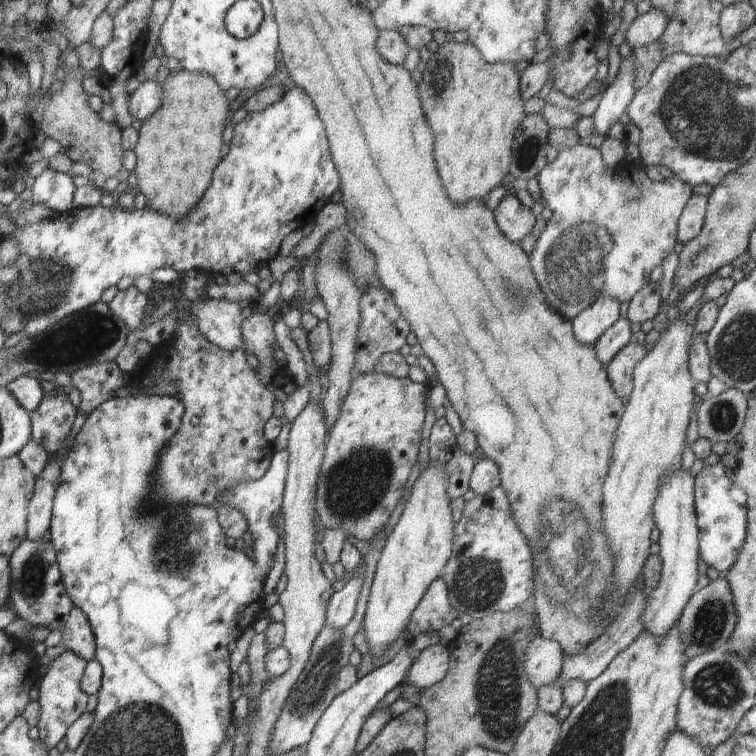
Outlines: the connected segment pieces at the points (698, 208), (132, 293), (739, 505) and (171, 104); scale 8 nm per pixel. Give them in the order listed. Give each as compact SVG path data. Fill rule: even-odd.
M692 195L678 220L676 240L679 246L692 240L702 230L708 206L707 196Z
M132 285L125 290L118 291L107 305L112 313L116 315L116 318L124 322L124 328L130 334L138 331L142 320L146 318L148 299L146 299L146 294Z
M721 462L712 466L704 464L702 470L695 477L694 504L698 527L699 558L703 562L703 566L712 566L721 574L725 574L738 560L740 548L742 548L744 538L746 538L746 522L748 522L746 520L748 518L748 514L746 514L746 492L726 476L726 469Z
M184 68L170 71L162 86L162 106L148 118L142 121L139 136L133 150L137 164L135 173L138 187L136 192L144 194L148 199L147 206L154 212L178 218L186 216L198 200L202 200L206 188L210 186L212 172L222 156L222 132L228 121L229 100L222 88L214 82L212 76L206 72L188 72Z

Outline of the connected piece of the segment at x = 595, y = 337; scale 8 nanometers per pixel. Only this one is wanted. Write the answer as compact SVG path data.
M608 296L596 298L592 301L592 306L582 310L572 320L574 336L580 342L594 347L594 344L600 340L600 336L618 320L618 316L618 300L610 300Z

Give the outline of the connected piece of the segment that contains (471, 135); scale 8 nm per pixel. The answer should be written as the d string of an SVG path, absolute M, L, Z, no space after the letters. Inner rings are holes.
M453 40L440 45L439 50L431 55L426 66L418 94L426 122L434 132L434 144L436 144L434 156L446 194L450 196L450 200L454 200L454 204L480 200L486 194L490 194L492 188L500 186L508 174L515 132L526 115L525 100L520 94L520 74L510 62L488 62L468 40L465 42Z

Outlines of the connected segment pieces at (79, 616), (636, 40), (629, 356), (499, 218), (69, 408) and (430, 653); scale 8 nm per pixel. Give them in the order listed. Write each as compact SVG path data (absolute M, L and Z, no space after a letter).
M74 607L71 610L62 634L62 642L67 650L72 650L76 656L80 656L86 662L95 659L94 632L92 632L88 617L81 608Z
M652 9L650 12L638 15L628 27L625 34L625 48L631 50L656 42L668 26L668 16L662 10Z
M632 340L626 346L622 346L622 350L608 360L605 371L618 398L628 398L633 390L632 374L634 368L644 356L647 350L641 343Z
M506 194L499 204L494 210L494 218L500 230L510 242L520 244L521 240L531 234L537 217L532 209L526 208L513 194Z
M58 387L51 393L44 393L42 404L29 414L32 429L30 437L53 456L66 440L78 412L68 399L68 394Z
M431 645L421 652L410 667L408 681L418 688L428 688L440 682L449 669L449 649L441 645Z

